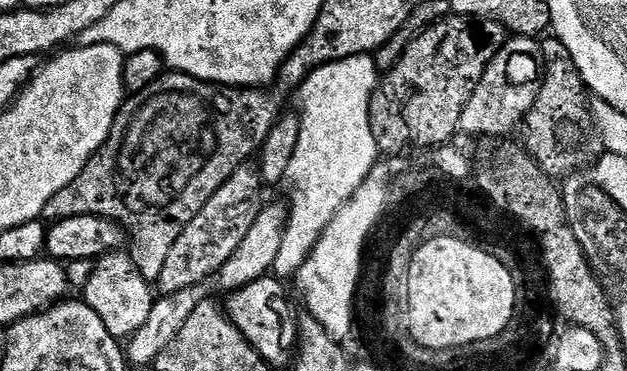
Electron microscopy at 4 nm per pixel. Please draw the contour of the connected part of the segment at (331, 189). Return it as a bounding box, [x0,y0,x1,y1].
[272,55,380,278]

